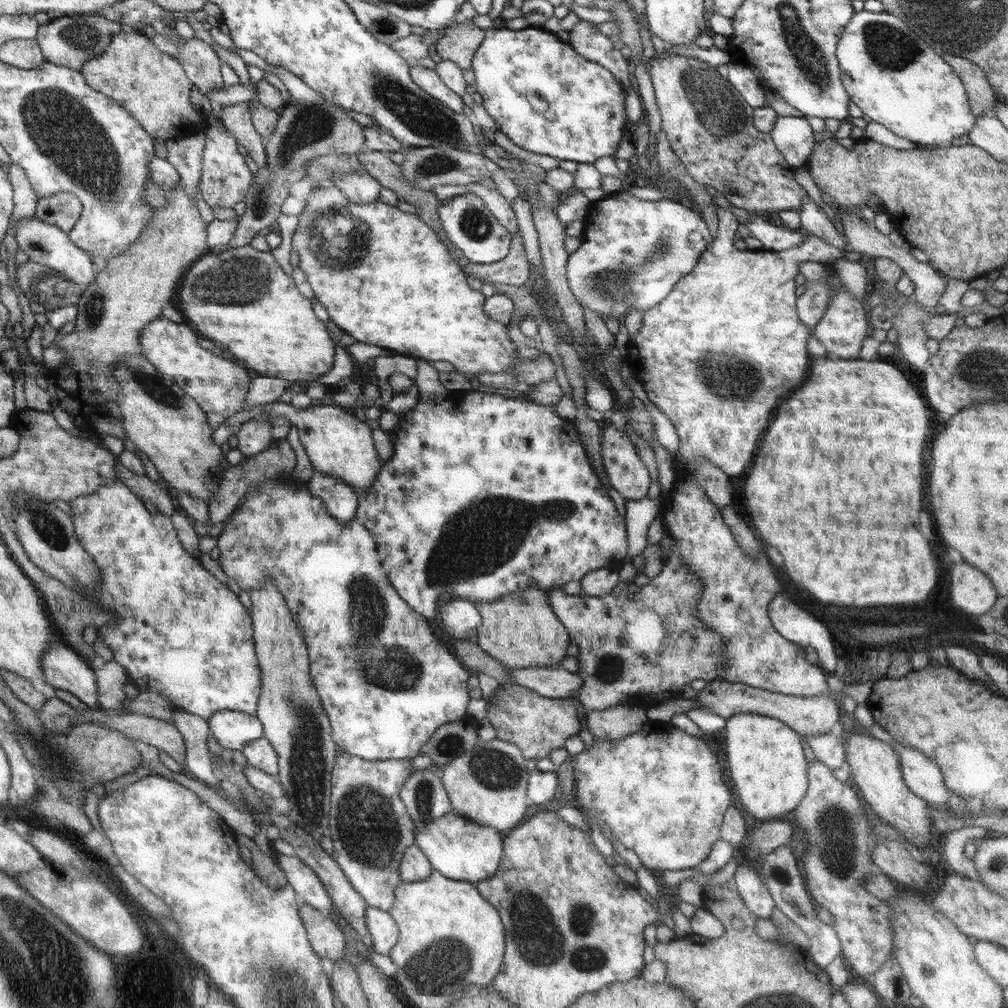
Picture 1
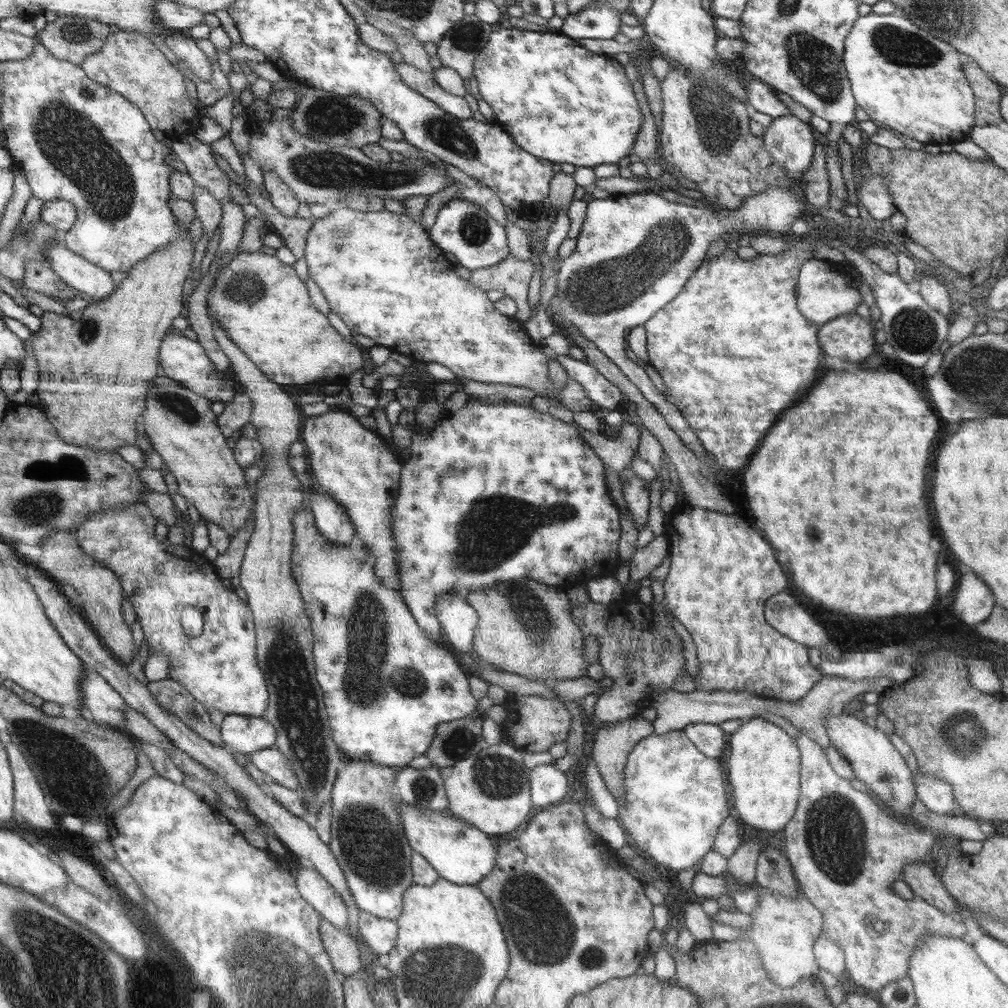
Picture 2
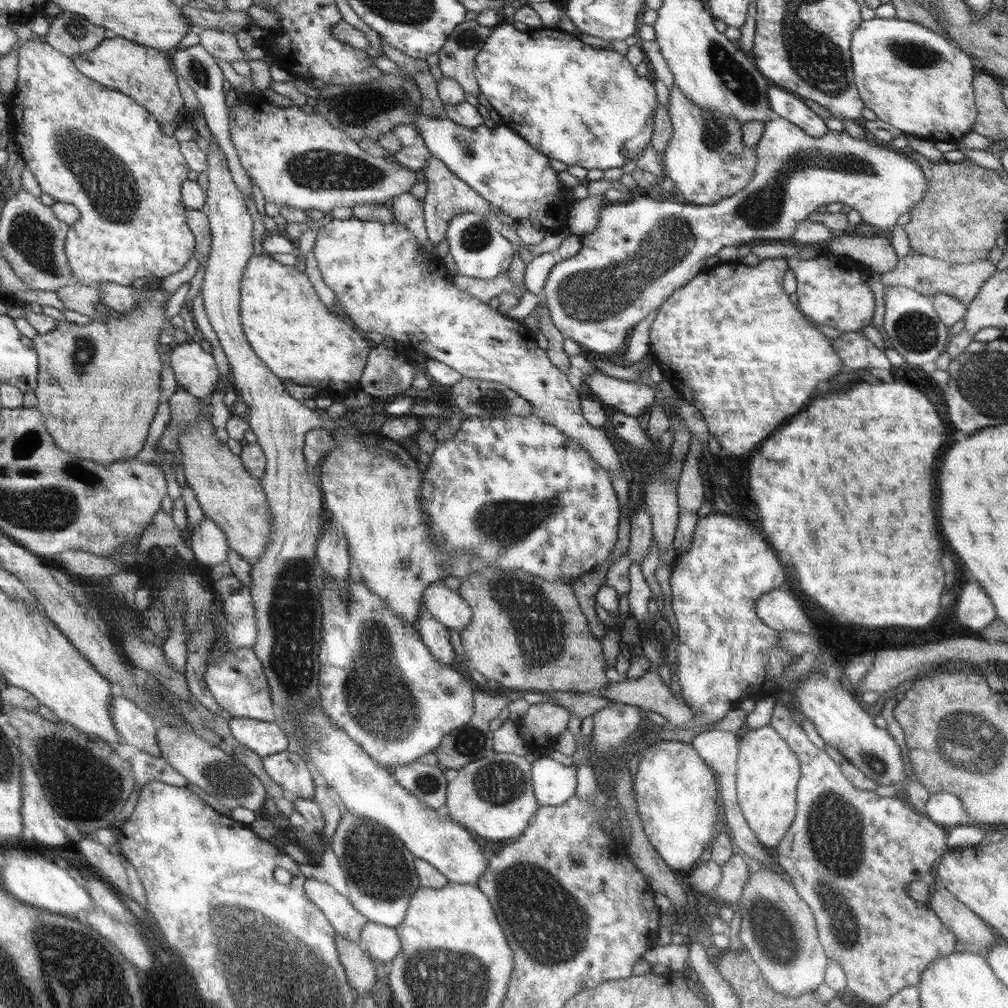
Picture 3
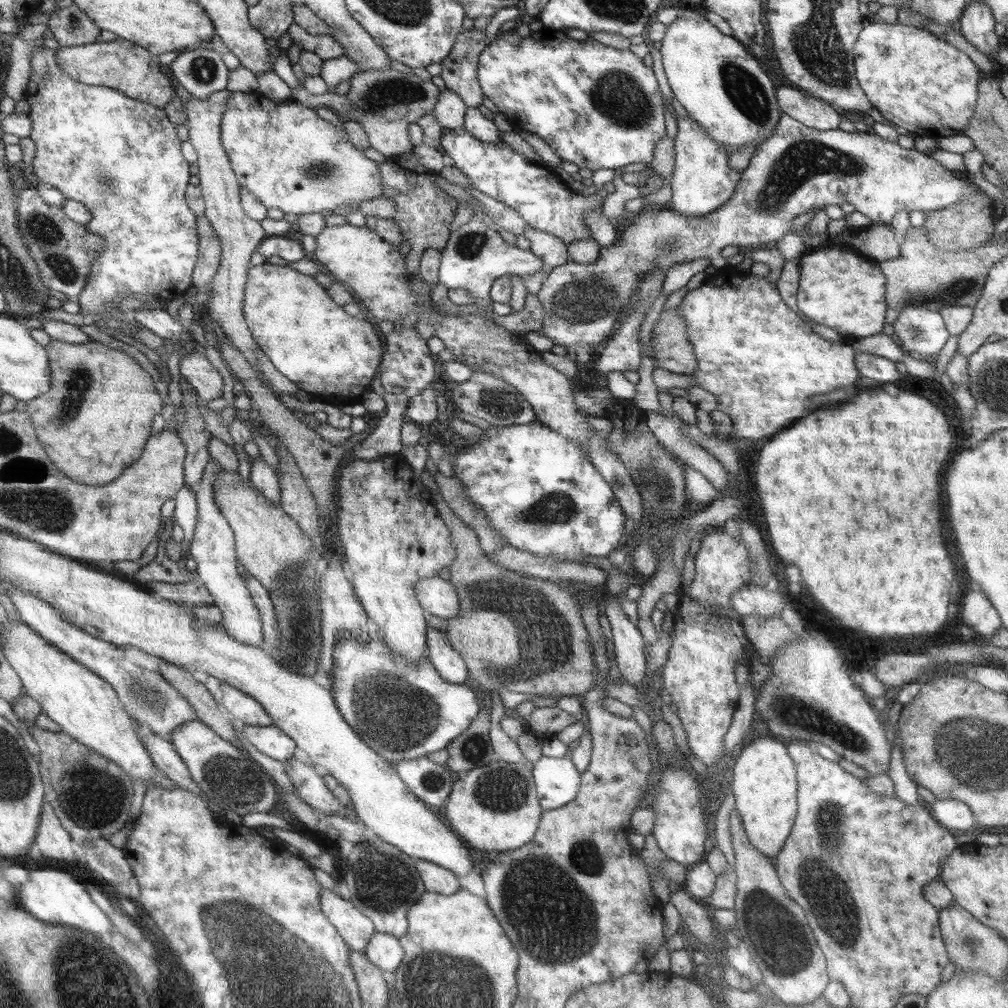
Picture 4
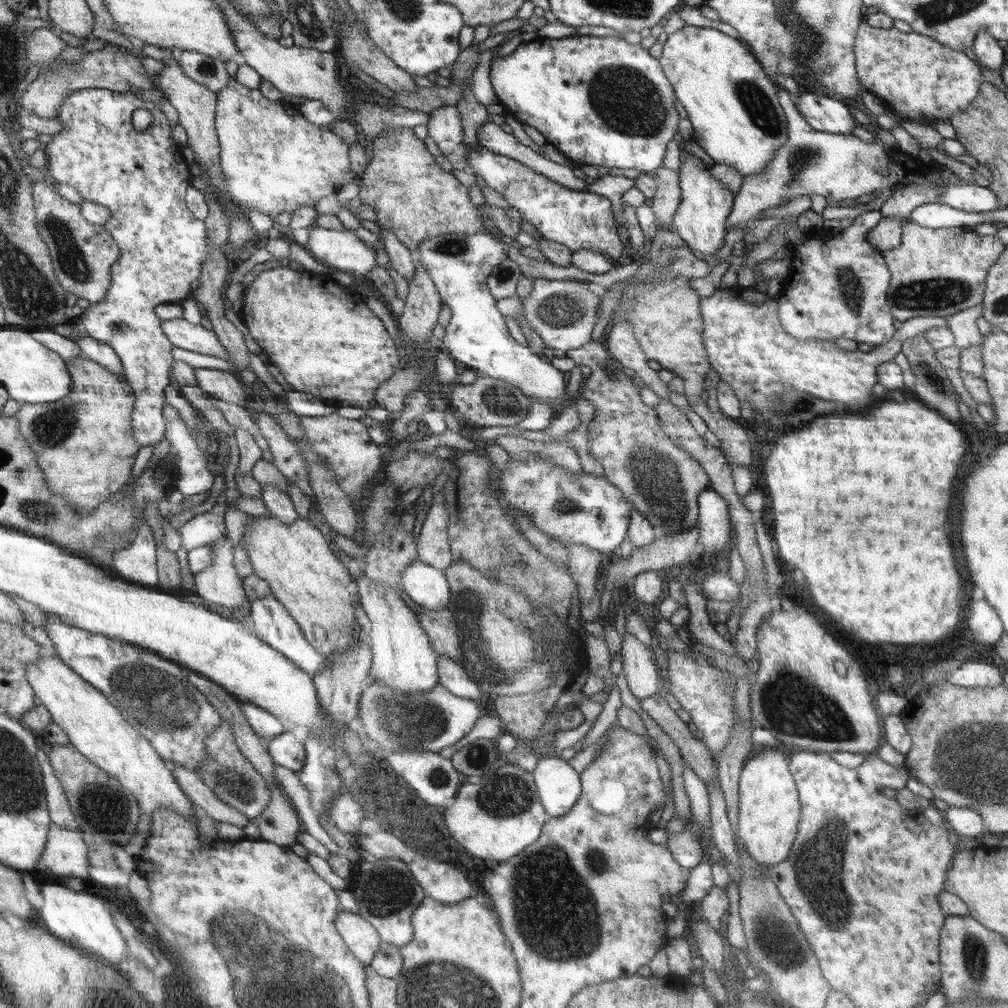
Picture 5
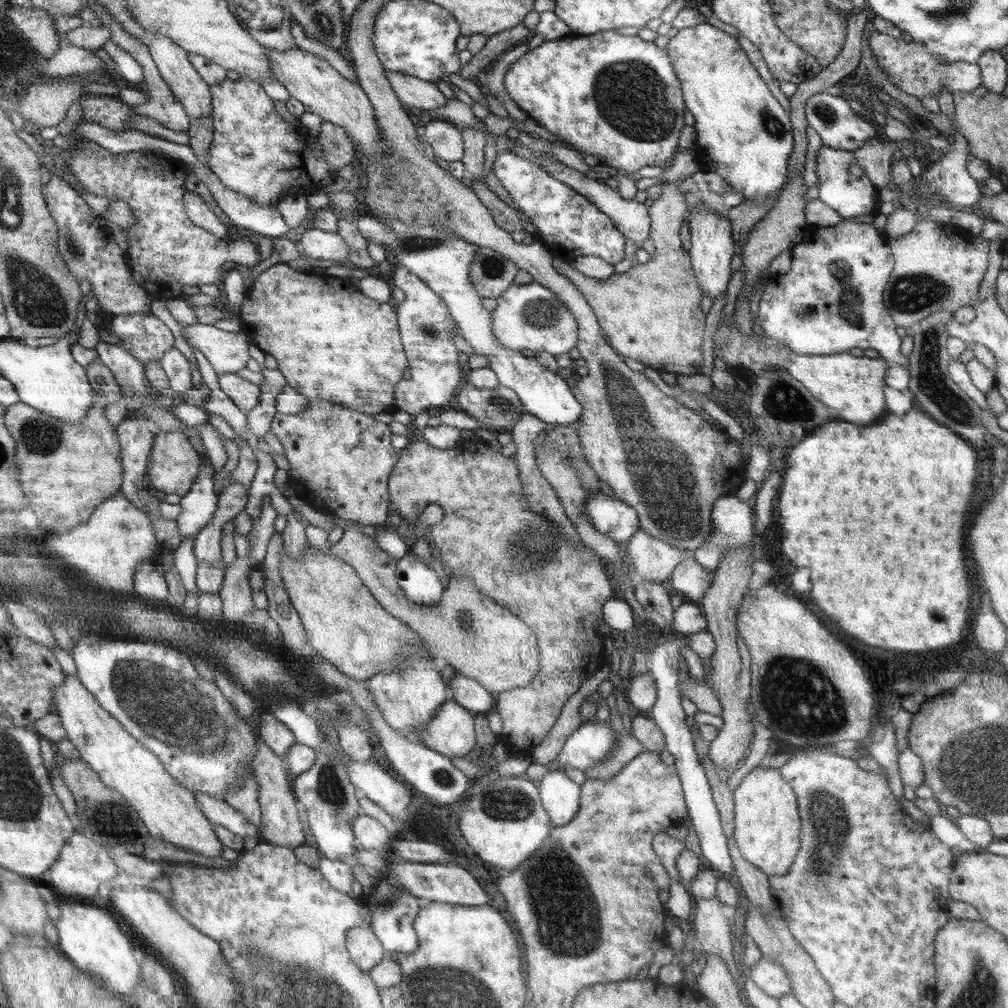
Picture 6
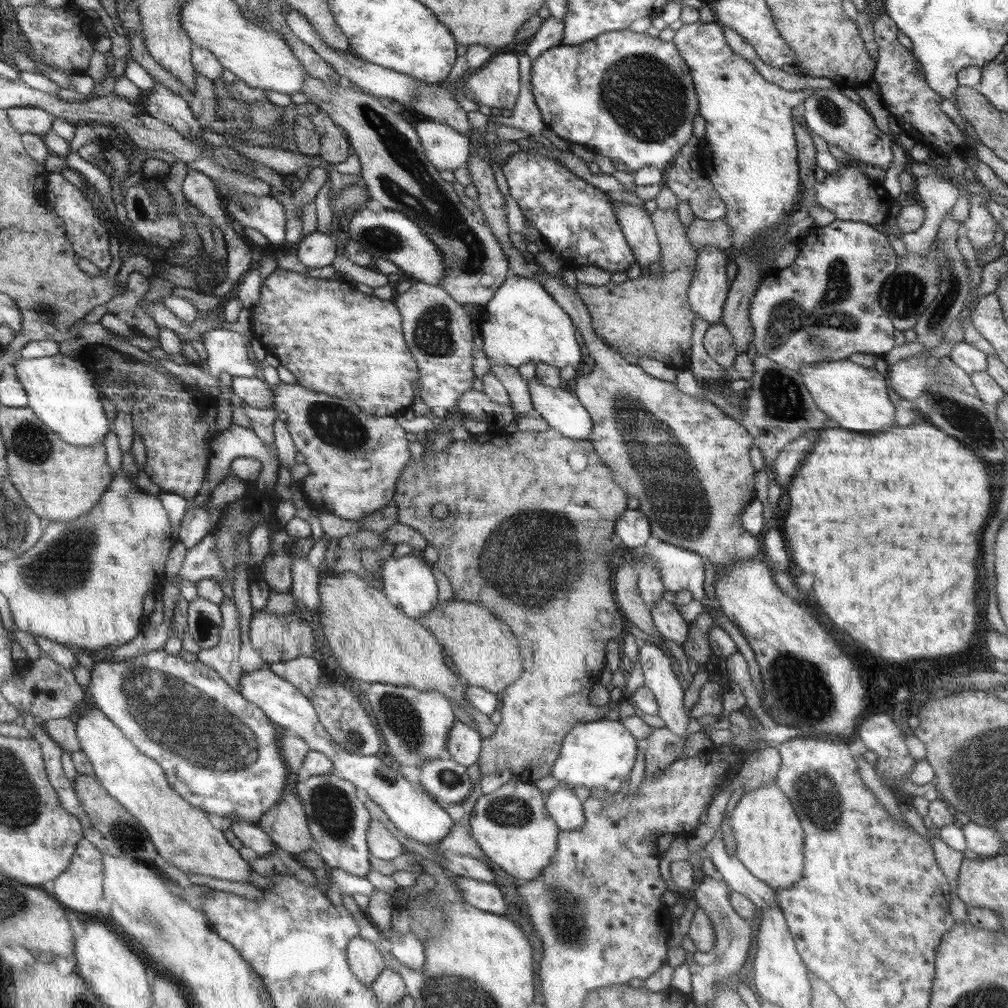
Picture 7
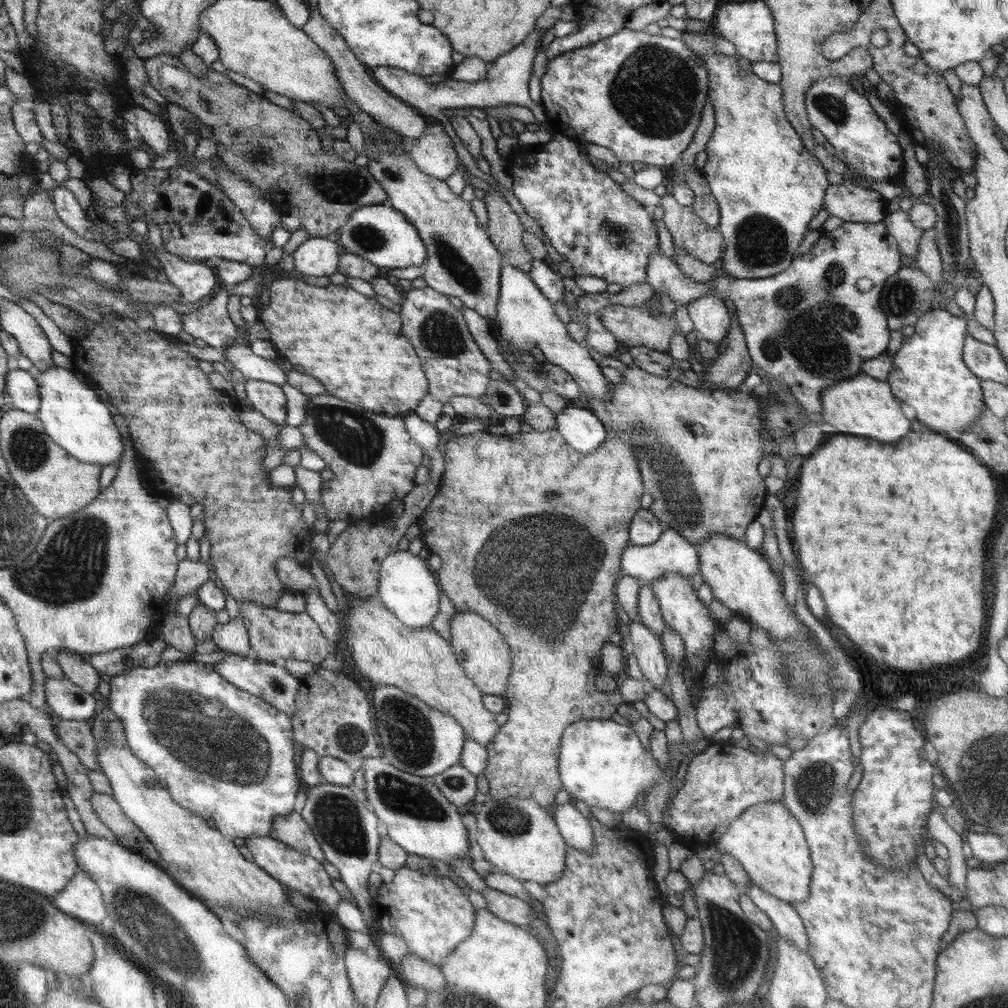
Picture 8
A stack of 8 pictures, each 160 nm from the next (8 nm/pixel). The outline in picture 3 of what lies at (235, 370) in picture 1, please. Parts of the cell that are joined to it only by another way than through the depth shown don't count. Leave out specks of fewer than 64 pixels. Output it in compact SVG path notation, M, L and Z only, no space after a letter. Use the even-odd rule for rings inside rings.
M189 340L171 349L169 364L177 384L200 399L212 395L218 382L218 368L214 358L202 350L202 344Z

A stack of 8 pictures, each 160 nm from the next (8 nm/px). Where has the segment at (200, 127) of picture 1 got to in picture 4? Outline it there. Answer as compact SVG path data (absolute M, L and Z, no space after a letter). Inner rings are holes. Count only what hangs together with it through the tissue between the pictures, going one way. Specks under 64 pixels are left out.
M120 37L107 42L59 47L57 59L59 67L77 81L89 85L104 85L106 88L125 93L135 100L154 105L156 108L164 108L170 100L178 98L176 90L172 96L172 82L162 72L160 64L154 60L150 50Z

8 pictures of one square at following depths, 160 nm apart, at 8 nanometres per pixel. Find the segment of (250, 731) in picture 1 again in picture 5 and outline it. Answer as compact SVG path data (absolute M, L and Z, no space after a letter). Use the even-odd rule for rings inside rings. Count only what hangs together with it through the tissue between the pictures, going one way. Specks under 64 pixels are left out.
M291 730L267 740L267 749L275 764L299 772L305 759L305 747L294 737Z

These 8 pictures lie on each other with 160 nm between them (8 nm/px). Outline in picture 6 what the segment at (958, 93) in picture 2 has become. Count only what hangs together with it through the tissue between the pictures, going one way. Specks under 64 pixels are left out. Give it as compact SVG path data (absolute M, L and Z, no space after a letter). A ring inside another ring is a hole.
M868 27L866 36L870 50L876 58L878 66L887 74L888 80L906 94L910 94L919 100L924 97L938 97L942 89L948 93L972 92L982 86L983 78L977 63L969 63L963 60L947 63L939 56L933 55L923 44L917 42L905 42L902 38L895 38L888 34L880 33Z

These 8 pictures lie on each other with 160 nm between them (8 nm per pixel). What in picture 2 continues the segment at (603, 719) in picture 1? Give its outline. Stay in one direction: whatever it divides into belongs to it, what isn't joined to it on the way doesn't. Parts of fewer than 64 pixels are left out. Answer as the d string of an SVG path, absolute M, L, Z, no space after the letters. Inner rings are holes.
M637 715L636 718L628 718L628 720L617 723L606 724L594 734L594 746L592 746L592 758L596 761L597 768L603 778L608 790L616 797L620 805L625 803L624 796L624 775L623 770L626 766L626 759L632 749L647 736L654 733L654 723L643 719L642 715Z

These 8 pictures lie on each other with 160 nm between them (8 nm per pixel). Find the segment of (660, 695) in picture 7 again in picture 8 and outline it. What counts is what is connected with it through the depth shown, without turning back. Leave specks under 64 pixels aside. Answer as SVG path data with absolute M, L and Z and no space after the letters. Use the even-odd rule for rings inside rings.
M631 620L629 650L638 661L644 678L656 689L667 691L670 663L665 656L661 638L640 620Z

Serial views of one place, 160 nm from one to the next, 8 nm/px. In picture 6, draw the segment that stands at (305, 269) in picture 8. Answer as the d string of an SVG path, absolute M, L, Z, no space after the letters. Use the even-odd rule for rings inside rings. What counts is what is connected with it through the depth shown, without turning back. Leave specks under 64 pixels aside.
M312 228L302 234L298 246L301 252L318 261L343 262L345 260L344 262L349 264L348 258L352 248L339 234Z

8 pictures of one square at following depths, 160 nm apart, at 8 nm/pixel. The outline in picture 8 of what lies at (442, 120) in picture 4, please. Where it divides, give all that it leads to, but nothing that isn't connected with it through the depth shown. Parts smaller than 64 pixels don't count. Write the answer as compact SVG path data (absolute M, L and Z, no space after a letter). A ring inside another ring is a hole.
M440 123L430 126L424 136L410 140L407 149L416 168L428 176L446 179L458 169L454 143Z

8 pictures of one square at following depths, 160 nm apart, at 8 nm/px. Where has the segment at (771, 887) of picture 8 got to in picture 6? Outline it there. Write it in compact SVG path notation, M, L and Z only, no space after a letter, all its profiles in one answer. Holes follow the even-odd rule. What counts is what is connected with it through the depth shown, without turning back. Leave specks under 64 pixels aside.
M758 766L743 777L733 791L733 799L733 839L742 857L769 877L786 874L800 848L801 818L794 789L784 780L779 769Z

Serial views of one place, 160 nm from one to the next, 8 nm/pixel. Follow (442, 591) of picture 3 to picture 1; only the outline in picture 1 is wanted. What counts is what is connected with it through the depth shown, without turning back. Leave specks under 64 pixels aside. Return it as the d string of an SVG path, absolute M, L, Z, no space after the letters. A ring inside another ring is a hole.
M453 598L439 609L446 632L456 640L468 640L483 621L475 604L468 600Z

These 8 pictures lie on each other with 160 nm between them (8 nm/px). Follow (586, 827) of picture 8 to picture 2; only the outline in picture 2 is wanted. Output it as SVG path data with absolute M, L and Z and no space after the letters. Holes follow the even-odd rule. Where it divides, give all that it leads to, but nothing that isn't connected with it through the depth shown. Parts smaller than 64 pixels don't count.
M543 764L532 769L532 800L540 809L562 801L570 789L570 773L556 769L554 765Z

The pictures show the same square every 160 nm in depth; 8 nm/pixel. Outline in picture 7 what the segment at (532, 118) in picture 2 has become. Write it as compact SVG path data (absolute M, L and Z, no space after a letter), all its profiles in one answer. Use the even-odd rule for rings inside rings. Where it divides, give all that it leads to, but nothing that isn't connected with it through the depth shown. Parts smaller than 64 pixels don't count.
M629 28L621 31L604 32L603 35L582 44L559 44L545 50L536 58L534 64L531 64L529 77L532 94L534 94L534 103L540 109L541 118L546 128L556 133L558 137L568 143L582 144L582 146L612 159L612 161L621 162L628 170L632 170L633 174L640 170L640 168L644 168L644 166L654 166L659 170L666 170L672 165L676 154L680 152L680 148L688 143L688 140L693 136L693 121L699 114L698 97L696 97L696 89L693 86L688 65L681 58L674 41L662 41L658 37L651 37L646 33L630 31Z

